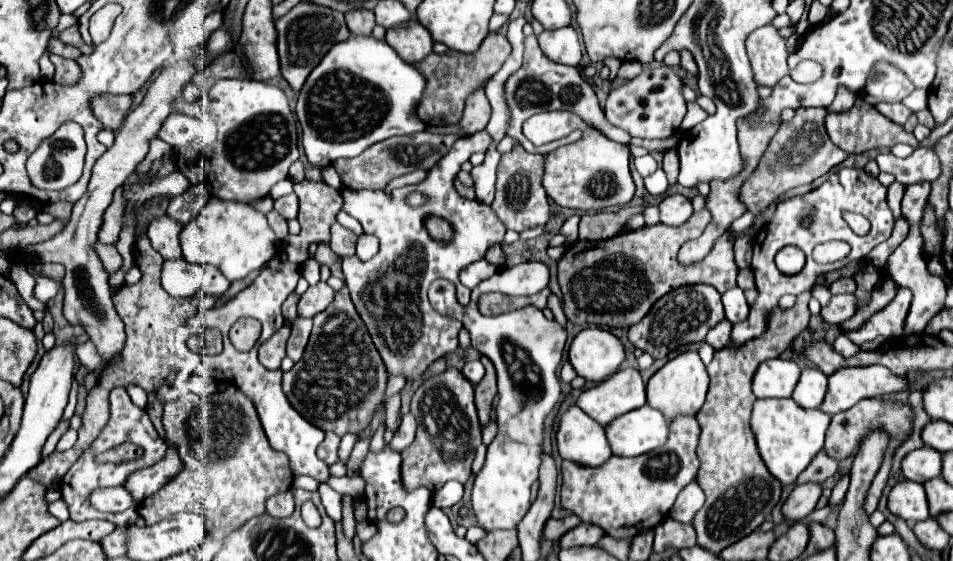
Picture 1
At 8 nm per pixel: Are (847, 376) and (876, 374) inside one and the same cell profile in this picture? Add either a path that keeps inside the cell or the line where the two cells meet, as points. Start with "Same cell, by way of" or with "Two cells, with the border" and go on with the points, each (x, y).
Same cell, by way of (862, 375)

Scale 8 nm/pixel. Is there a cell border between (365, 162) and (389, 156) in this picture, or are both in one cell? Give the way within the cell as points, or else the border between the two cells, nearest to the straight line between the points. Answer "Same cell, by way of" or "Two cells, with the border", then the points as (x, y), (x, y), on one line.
Same cell, by way of (377, 159)

